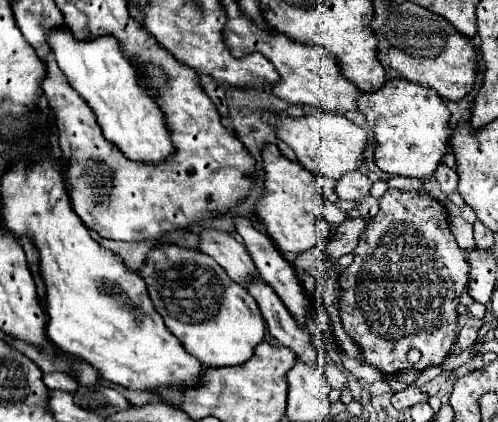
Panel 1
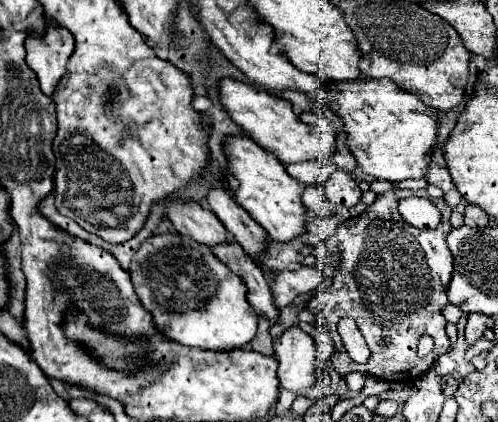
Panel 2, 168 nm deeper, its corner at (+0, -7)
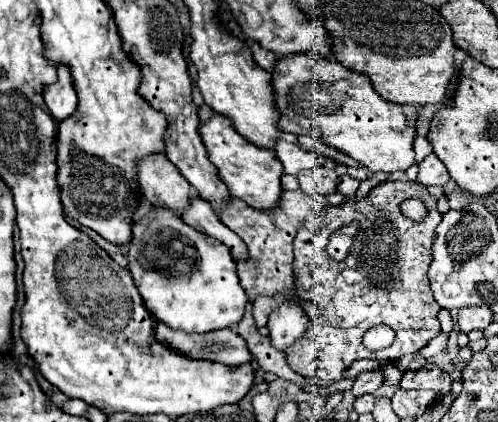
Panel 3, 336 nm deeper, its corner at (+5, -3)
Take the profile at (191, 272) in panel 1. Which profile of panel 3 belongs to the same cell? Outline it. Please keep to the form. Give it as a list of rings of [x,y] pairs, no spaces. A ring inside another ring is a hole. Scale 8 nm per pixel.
[[[152,208],[132,230],[132,242],[128,246],[128,270],[134,278],[134,284],[144,300],[144,306],[152,316],[166,324],[172,330],[182,330],[190,334],[204,334],[222,328],[234,328],[246,308],[246,292],[240,286],[236,274],[236,262],[224,244],[216,244],[216,240],[208,240],[208,236],[200,236],[194,228],[188,228],[180,216],[172,216],[166,208]]]

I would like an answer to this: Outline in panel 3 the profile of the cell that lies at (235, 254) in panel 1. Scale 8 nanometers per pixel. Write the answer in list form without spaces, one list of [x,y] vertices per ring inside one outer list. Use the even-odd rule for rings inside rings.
[[[148,156],[138,168],[142,194],[156,208],[170,208],[178,216],[192,204],[192,186],[164,156]]]

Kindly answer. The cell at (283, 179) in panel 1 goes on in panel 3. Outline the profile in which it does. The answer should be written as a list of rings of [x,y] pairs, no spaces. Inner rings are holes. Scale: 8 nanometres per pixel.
[[[212,114],[212,118],[204,126],[200,126],[200,136],[204,140],[212,164],[218,168],[222,182],[228,186],[234,198],[244,200],[248,206],[264,212],[274,210],[280,204],[280,196],[284,190],[280,178],[284,174],[284,166],[274,156],[274,152],[256,148],[250,140],[246,140],[232,128],[228,118],[220,114]]]

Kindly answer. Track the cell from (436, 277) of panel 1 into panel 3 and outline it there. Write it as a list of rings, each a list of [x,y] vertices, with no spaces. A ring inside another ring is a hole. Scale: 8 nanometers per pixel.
[[[382,182],[376,188],[372,188],[366,198],[348,200],[342,206],[328,206],[326,214],[320,214],[312,222],[304,222],[304,226],[300,228],[294,240],[294,256],[296,256],[294,266],[298,270],[298,294],[302,300],[310,300],[316,304],[318,318],[312,320],[304,340],[300,340],[300,344],[296,344],[292,352],[286,352],[288,364],[298,374],[306,378],[318,376],[322,380],[338,382],[342,378],[342,370],[348,368],[354,360],[376,358],[376,360],[396,362],[404,354],[420,352],[434,336],[440,334],[440,322],[436,318],[440,306],[432,296],[432,288],[428,280],[428,266],[432,262],[436,226],[442,220],[442,214],[438,212],[436,202],[438,200],[420,182]],[[400,198],[422,198],[428,208],[428,218],[424,218],[422,222],[412,222],[400,216],[400,210],[398,210]],[[354,220],[368,224],[368,234],[358,234],[354,238],[352,250],[344,260],[332,260],[326,252],[330,236]],[[376,324],[388,324],[396,332],[396,340],[390,348],[386,348],[380,354],[366,354],[366,348],[362,344],[362,334]]]

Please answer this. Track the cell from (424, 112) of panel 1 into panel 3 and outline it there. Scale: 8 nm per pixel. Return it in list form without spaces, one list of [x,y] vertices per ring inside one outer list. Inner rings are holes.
[[[284,56],[276,64],[276,72],[272,74],[272,86],[280,112],[280,128],[284,132],[308,134],[312,128],[318,128],[326,144],[352,156],[360,166],[368,168],[370,172],[390,174],[396,170],[408,170],[414,164],[412,144],[416,138],[416,108],[410,104],[394,104],[384,100],[374,90],[368,76],[352,72],[340,66],[340,62],[320,56]]]

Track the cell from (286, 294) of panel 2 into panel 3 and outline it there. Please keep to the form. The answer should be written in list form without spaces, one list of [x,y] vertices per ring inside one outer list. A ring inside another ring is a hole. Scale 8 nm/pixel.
[[[280,292],[280,294],[274,294],[274,296],[258,296],[254,300],[254,320],[256,320],[258,328],[266,326],[268,316],[284,302],[284,298],[286,298],[286,294]]]

